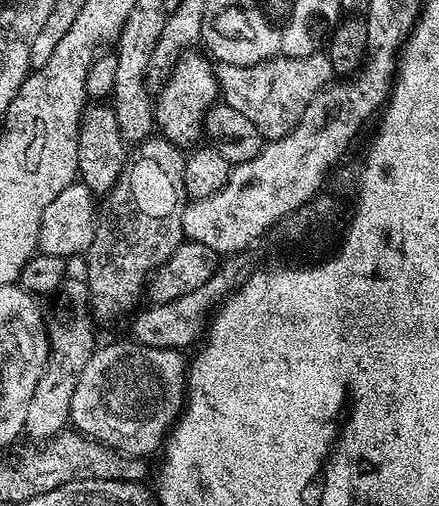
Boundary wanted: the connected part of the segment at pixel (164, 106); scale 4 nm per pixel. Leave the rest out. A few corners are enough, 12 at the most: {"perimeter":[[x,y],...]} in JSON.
{"perimeter":[[188,51],[154,98],[158,132],[195,147],[220,100],[206,52]]}

